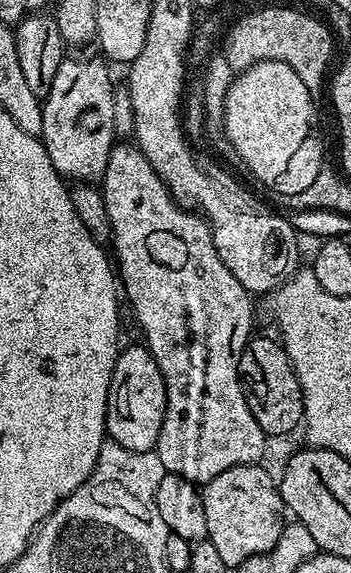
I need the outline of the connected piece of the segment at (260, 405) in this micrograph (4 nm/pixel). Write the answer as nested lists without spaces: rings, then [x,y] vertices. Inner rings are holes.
[[[251,337],[240,356],[238,372],[242,380],[242,391],[246,393],[248,408],[256,416],[256,424],[268,436],[290,434],[303,425],[302,393],[296,380],[290,358],[286,355],[281,341],[274,338]]]

